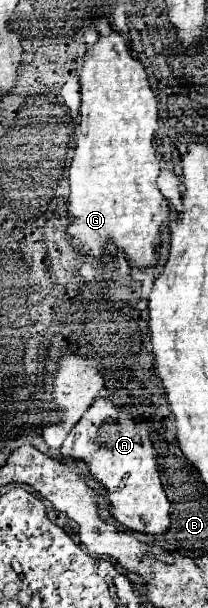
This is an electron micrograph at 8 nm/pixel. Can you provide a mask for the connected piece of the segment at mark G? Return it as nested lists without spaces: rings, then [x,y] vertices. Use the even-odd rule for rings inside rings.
[[[112,28],[108,36],[98,36],[90,56],[84,54],[80,70],[80,138],[76,140],[76,156],[70,166],[70,198],[68,214],[74,224],[68,226],[72,244],[82,254],[98,256],[106,248],[108,238],[126,254],[134,266],[152,266],[156,260],[156,246],[164,222],[168,220],[168,208],[162,192],[156,186],[160,172],[160,154],[154,148],[158,130],[156,98],[152,94],[146,68],[142,60],[128,46],[124,36]]]

